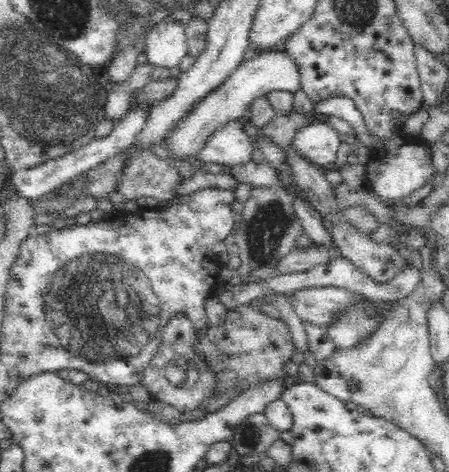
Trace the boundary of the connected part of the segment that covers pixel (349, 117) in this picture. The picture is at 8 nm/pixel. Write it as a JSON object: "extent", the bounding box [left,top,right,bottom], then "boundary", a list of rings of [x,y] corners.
{"extent":[312,94,375,149],"boundary":[[[334,94],[332,98],[314,102],[312,108],[317,114],[336,116],[346,120],[352,126],[352,130],[354,130],[359,142],[362,142],[362,145],[366,146],[366,148],[371,149],[375,145],[375,140],[369,134],[363,116],[352,98],[348,98],[344,94]]]}

